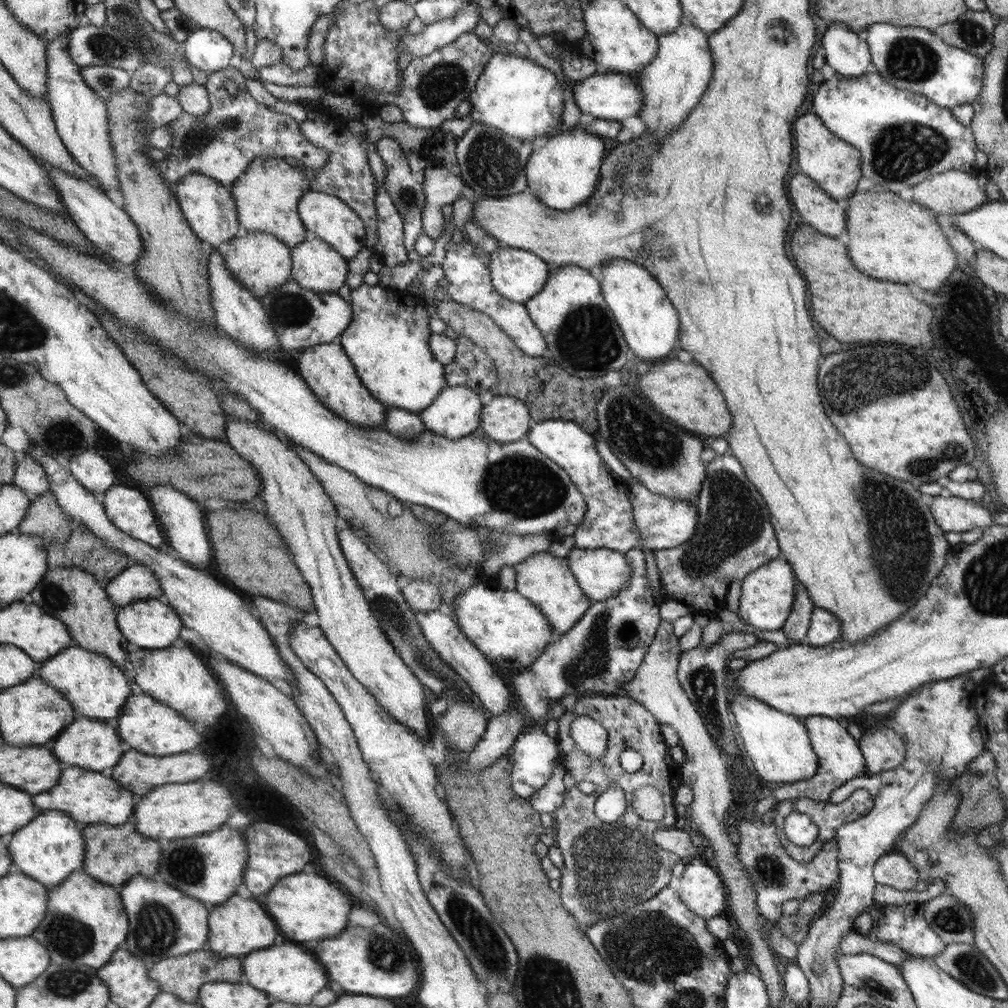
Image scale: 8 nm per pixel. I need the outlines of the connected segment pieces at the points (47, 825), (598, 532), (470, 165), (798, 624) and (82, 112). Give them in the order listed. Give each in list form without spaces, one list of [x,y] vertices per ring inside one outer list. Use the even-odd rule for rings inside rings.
[[[46,811],[36,816],[32,822],[8,838],[15,864],[26,876],[38,881],[46,888],[60,885],[74,871],[83,868],[85,856],[84,833],[74,819],[61,811]]]
[[[564,420],[534,422],[534,428],[530,428],[530,434],[527,438],[530,444],[533,444],[540,452],[556,464],[561,465],[569,473],[569,477],[585,497],[588,510],[585,518],[573,534],[575,548],[592,550],[608,548],[608,550],[622,552],[622,554],[629,552],[632,548],[642,550],[652,596],[658,600],[662,586],[654,558],[655,550],[648,549],[641,544],[641,532],[638,532],[634,526],[635,522],[633,522],[632,507],[626,486],[620,488],[616,479],[612,477],[611,468],[601,459],[601,455],[597,451],[597,441],[588,432],[584,432],[578,424],[564,422]]]
[[[472,122],[469,129],[456,145],[457,165],[465,184],[475,192],[476,197],[510,196],[524,192],[529,183],[525,175],[525,166],[529,156],[538,146],[537,141],[518,140],[512,138],[491,126],[479,122]]]
[[[798,582],[792,614],[781,629],[789,642],[802,643],[808,638],[813,610],[816,608],[807,590]]]
[[[70,28],[48,42],[48,103],[53,111],[58,134],[69,149],[70,156],[73,156],[74,162],[95,178],[99,182],[99,188],[107,193],[121,186],[118,178],[118,156],[115,155],[110,136],[108,105],[82,80],[82,69],[67,55],[69,34],[73,30],[74,28]]]

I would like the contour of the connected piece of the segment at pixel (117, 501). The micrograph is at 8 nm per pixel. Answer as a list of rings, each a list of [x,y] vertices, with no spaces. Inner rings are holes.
[[[112,485],[105,491],[105,511],[122,532],[158,549],[164,542],[150,501],[142,492],[128,486]]]

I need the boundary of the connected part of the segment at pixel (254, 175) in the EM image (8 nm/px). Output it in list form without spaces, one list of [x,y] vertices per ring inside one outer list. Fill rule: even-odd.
[[[282,157],[254,159],[231,190],[237,203],[242,233],[267,232],[291,249],[305,242],[310,235],[300,220],[297,204],[299,198],[309,190],[312,190],[312,183],[307,170],[291,166]]]

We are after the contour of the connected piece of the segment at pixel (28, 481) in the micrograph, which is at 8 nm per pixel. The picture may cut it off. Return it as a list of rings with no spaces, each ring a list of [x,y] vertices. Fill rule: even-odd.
[[[32,447],[20,453],[15,484],[25,492],[32,502],[34,499],[49,492],[49,479],[45,469],[33,457]]]

